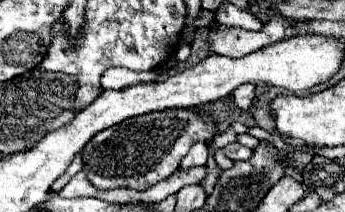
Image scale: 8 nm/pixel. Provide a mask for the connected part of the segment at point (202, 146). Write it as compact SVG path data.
M203 141L193 143L189 153L181 161L181 169L191 169L191 167L197 167L197 165L205 165L207 163L207 155L209 155L207 143L203 143Z

